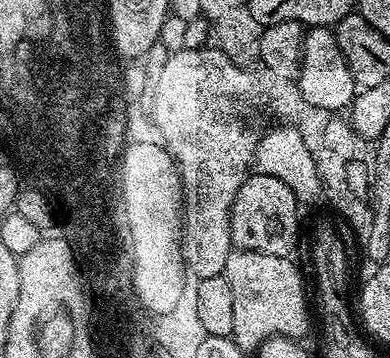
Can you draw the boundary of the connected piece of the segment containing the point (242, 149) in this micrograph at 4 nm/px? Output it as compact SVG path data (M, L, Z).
M216 46L182 48L180 52L170 53L155 86L155 116L164 133L161 142L168 149L174 149L182 164L183 267L199 281L222 276L225 262L233 251L231 203L237 190L241 190L247 181L255 147L259 145L260 133L254 132L239 117L239 108L235 105L235 96L243 96L250 88L252 90L252 73L246 67L236 65Z

